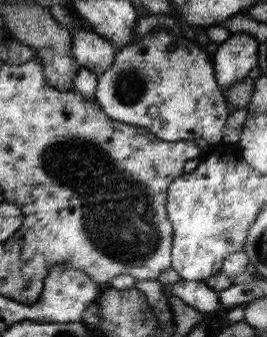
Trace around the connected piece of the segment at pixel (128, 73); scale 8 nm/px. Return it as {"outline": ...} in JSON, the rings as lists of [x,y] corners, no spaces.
{"outline":[[[161,26],[154,27],[147,36],[139,38],[137,42],[132,42],[132,44],[127,45],[126,48],[116,50],[111,67],[98,76],[95,100],[101,110],[103,110],[109,118],[113,118],[113,120],[119,122],[125,122],[125,124],[143,127],[151,131],[151,134],[154,134],[157,138],[165,140],[165,142],[179,142],[179,140],[194,141],[196,138],[203,138],[203,140],[206,140],[210,145],[218,144],[223,140],[223,136],[225,136],[225,122],[230,115],[230,108],[228,108],[228,102],[226,101],[224,92],[219,87],[217,79],[215,78],[212,58],[209,54],[206,54],[206,50],[203,50],[193,37],[183,35],[175,36],[175,34],[172,34],[167,28],[161,28]]]}

